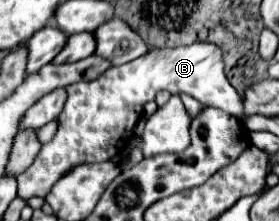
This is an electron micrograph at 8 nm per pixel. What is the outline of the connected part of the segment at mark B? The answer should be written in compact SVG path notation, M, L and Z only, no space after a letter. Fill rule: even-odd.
M196 42L180 48L148 48L148 52L122 66L112 66L96 80L68 86L68 100L60 114L56 136L42 146L36 160L22 172L18 180L18 196L46 196L52 186L72 168L92 162L106 162L116 156L122 144L134 136L134 128L142 118L146 102L154 100L160 90L172 94L186 92L206 106L220 108L230 116L240 116L242 96L232 88L224 74L222 50L212 42Z

